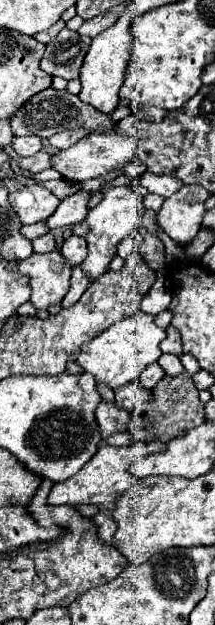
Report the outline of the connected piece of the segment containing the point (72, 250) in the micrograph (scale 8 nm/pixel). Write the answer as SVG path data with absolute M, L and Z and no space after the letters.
M71 235L69 239L63 241L63 245L61 245L61 255L63 255L65 263L71 265L71 267L83 263L83 259L87 257L87 243L85 243L85 239Z

